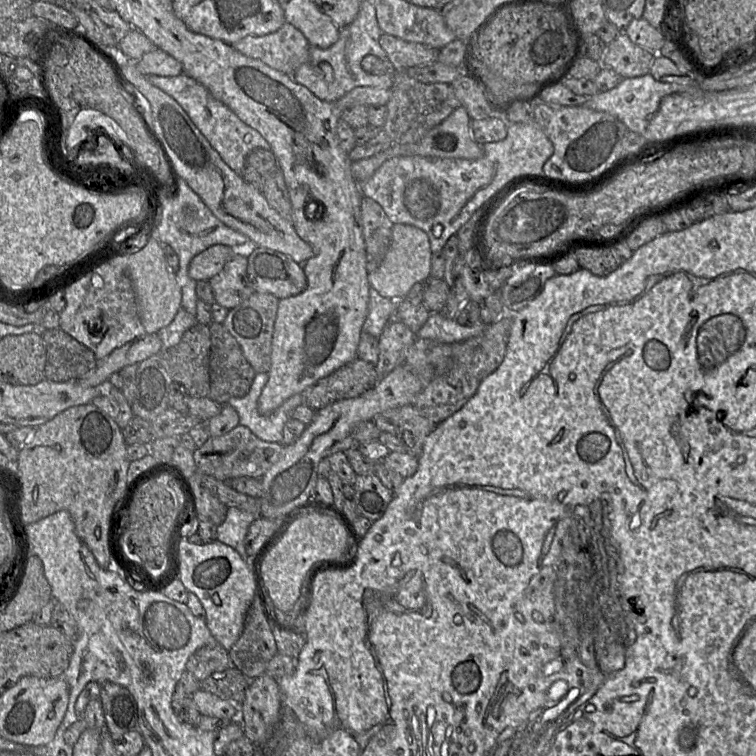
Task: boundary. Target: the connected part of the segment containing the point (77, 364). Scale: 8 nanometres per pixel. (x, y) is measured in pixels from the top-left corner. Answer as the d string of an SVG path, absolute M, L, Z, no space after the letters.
M60 328L41 330L41 337L46 349L46 380L78 380L98 365L93 351Z

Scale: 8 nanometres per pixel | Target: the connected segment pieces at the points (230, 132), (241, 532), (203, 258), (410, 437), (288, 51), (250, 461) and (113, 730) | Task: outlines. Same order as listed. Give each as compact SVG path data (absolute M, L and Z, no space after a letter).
M182 73L174 77L148 75L146 78L177 101L222 160L237 174L243 174L245 160L252 150L271 150L269 143L258 131L245 124L230 108L216 100L203 85L190 76Z
M228 507L225 520L217 527L217 540L234 548L252 570L257 571L256 553L251 557L245 549L245 538L256 515L236 507Z
M215 244L193 257L189 264L188 275L195 281L209 280L218 274L236 253L245 253L244 247L230 247Z
M405 405L376 415L374 424L381 432L396 436L409 452L416 457L422 453L427 436L438 424L425 417L415 406Z
M289 23L263 36L247 36L231 45L241 54L262 61L286 75L310 59L310 45L303 33Z
M239 424L222 436L210 437L201 447L193 451L193 458L200 473L220 481L238 477L260 479L278 461L284 447L282 443L261 440L249 428Z
M113 682L101 683L99 697L111 735L122 735L136 729L138 707L134 696L124 686Z

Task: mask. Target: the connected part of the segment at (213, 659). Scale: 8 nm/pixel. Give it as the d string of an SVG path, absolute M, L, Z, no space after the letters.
M218 643L217 646L204 646L194 652L187 661L186 670L199 681L215 672L233 667L228 651Z

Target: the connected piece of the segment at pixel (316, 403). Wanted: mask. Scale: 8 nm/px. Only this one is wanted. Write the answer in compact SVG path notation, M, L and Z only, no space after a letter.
M355 358L306 388L301 393L303 404L317 411L335 401L362 395L373 388L380 378L375 365Z

